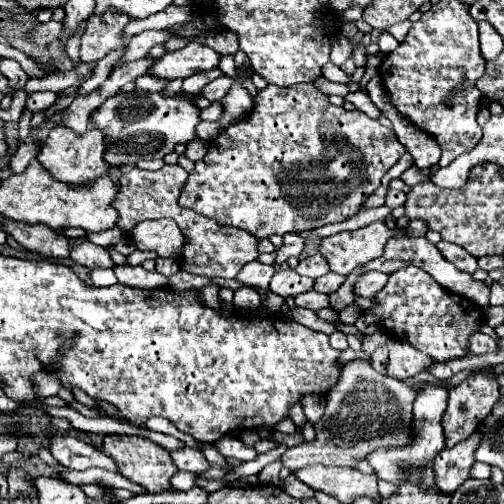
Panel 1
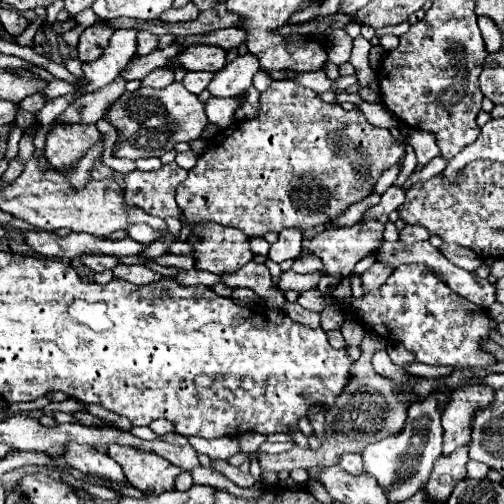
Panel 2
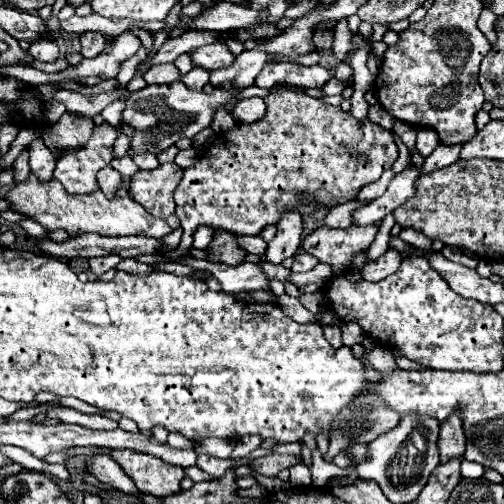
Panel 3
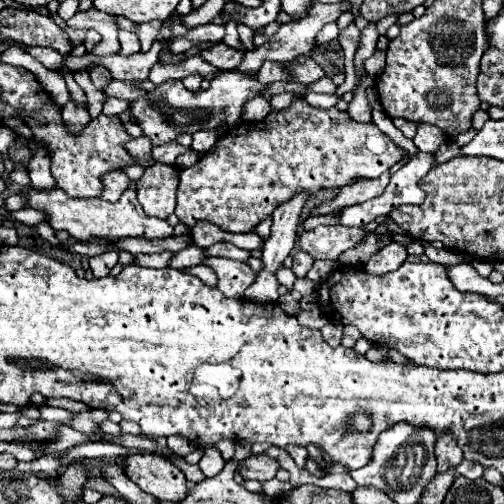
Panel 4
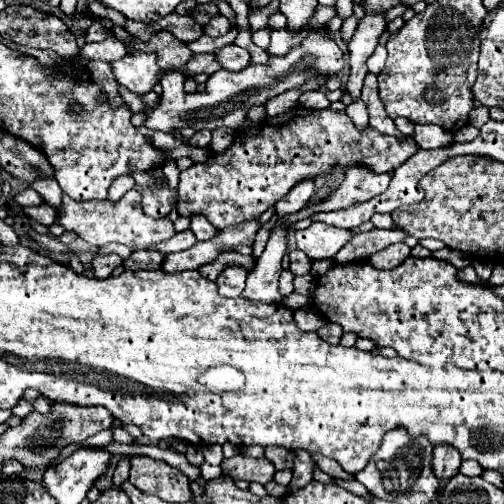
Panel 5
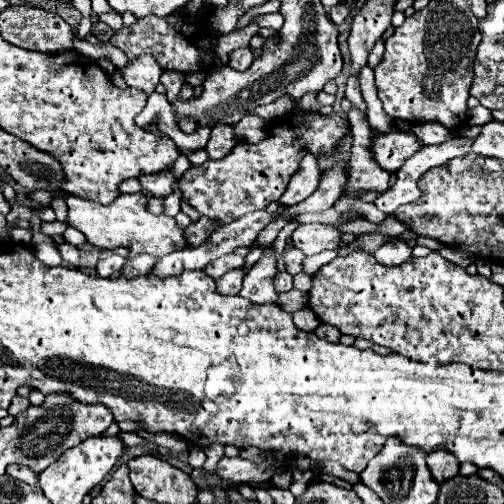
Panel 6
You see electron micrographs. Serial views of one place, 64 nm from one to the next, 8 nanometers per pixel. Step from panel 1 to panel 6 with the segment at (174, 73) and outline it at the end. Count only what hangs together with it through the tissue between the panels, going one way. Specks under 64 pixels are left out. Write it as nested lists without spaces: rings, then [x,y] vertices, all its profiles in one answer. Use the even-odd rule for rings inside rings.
[[[240,48],[230,54],[230,68],[234,68],[234,70],[246,70],[246,68],[250,68],[252,62],[254,62],[254,56],[252,56],[250,48]]]

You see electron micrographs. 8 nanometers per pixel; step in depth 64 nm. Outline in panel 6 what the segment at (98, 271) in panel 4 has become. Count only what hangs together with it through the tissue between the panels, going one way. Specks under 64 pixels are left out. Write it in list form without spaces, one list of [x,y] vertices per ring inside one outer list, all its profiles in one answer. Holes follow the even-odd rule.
[[[116,256],[116,258],[104,258],[104,260],[100,260],[98,264],[96,264],[96,272],[98,272],[98,276],[102,276],[102,278],[108,278],[108,276],[112,276],[114,272],[118,272],[118,270],[122,270],[122,266],[124,266],[124,258],[120,258],[120,256]]]

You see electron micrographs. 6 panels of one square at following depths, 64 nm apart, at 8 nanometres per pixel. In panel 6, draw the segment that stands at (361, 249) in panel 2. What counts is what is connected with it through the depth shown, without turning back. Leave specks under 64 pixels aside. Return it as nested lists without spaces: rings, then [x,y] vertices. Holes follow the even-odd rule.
[[[300,224],[292,232],[292,244],[306,256],[314,256],[322,250],[336,248],[340,242],[340,232],[328,224]]]

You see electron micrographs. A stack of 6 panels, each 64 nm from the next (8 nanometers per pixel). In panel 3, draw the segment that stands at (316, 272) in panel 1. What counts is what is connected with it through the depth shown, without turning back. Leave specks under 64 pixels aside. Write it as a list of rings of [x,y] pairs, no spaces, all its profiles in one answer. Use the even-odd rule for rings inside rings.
[[[298,252],[294,256],[294,264],[292,264],[292,272],[306,272],[312,270],[318,264],[318,260],[306,252]]]

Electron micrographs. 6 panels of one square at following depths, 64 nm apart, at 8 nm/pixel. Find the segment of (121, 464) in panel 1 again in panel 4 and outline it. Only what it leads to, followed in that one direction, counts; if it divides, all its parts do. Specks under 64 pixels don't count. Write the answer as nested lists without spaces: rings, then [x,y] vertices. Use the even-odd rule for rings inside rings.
[[[156,454],[128,456],[126,476],[158,500],[180,502],[188,494],[186,476],[172,462]]]

